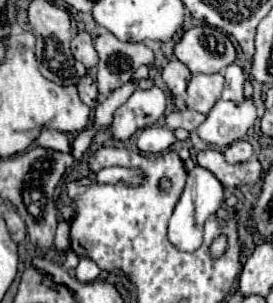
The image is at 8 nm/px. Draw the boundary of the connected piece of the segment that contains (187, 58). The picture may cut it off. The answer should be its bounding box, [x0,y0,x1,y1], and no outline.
[174,25,236,73]

